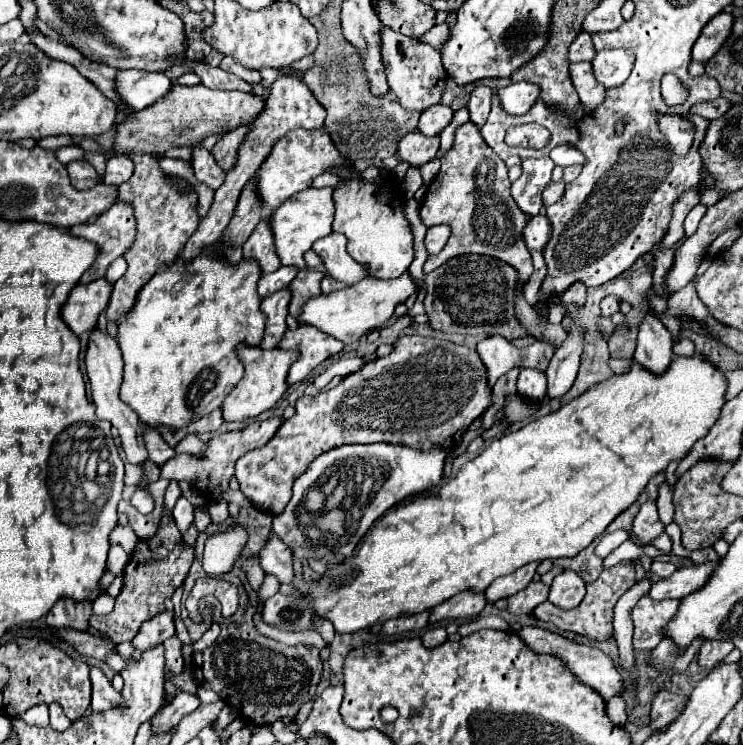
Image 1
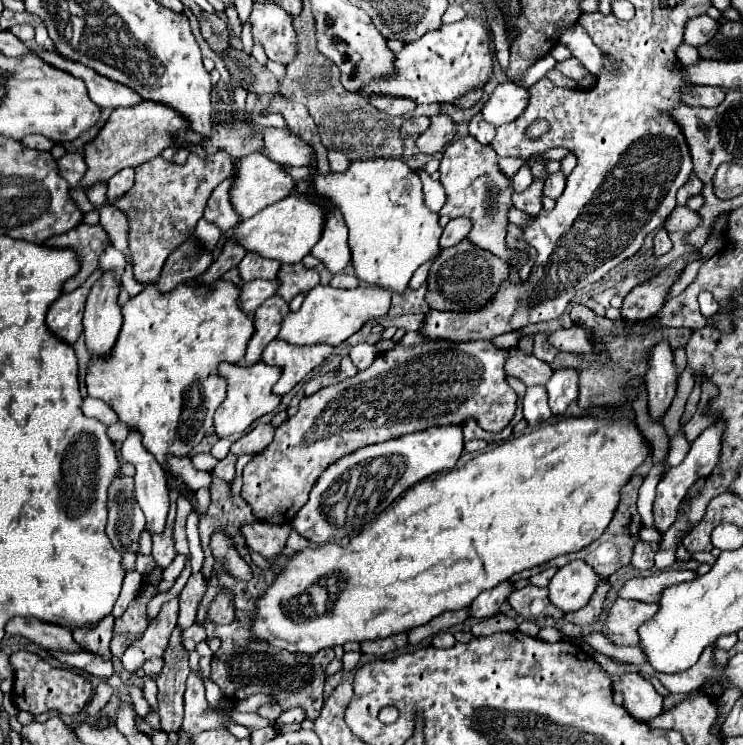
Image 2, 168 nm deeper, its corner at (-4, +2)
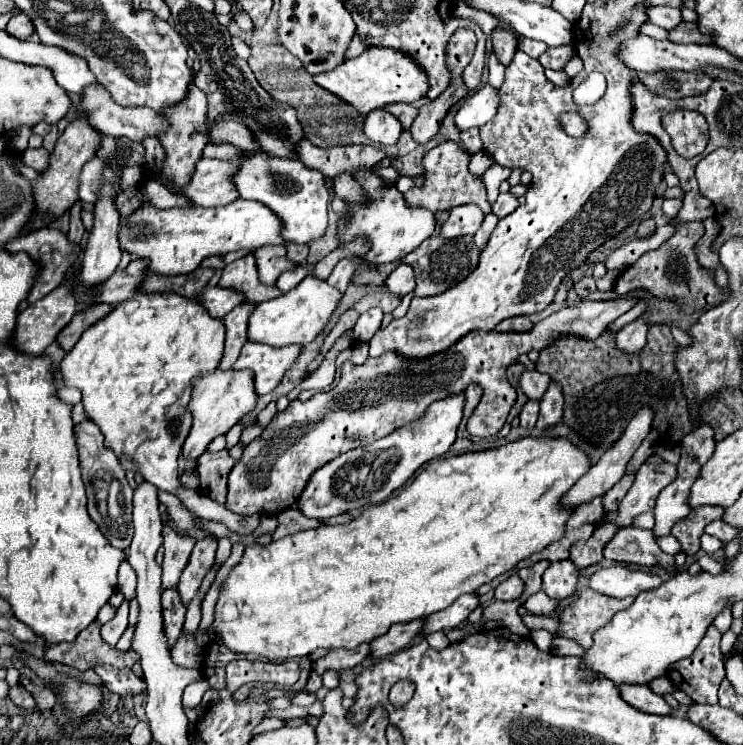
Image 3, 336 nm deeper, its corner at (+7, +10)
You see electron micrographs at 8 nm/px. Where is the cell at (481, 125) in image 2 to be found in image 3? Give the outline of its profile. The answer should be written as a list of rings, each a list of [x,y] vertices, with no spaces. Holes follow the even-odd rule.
[[[471,127],[471,129],[463,131],[463,133],[461,133],[461,143],[465,145],[465,149],[467,149],[469,153],[479,153],[479,151],[483,151],[483,141],[481,141],[481,137],[479,137],[479,127]]]

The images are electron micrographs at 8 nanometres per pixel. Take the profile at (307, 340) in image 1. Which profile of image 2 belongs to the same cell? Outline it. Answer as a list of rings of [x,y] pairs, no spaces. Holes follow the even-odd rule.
[[[270,341],[262,353],[262,361],[268,365],[276,365],[282,369],[278,383],[274,385],[274,393],[284,397],[298,385],[314,367],[318,367],[328,355],[332,347],[328,345],[312,345],[312,347],[296,347],[286,341]]]

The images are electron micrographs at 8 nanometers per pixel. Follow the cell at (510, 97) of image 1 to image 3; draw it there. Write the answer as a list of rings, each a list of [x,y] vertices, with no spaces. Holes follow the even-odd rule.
[[[489,83],[467,97],[461,109],[455,115],[455,123],[461,131],[469,127],[481,127],[491,121],[499,111],[499,89],[491,87]]]

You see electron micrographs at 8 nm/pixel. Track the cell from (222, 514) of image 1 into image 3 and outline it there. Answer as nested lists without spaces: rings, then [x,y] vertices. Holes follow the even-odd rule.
[[[275,402],[269,403],[265,409],[263,409],[257,416],[256,416],[256,425],[260,427],[266,427],[271,420],[273,419],[274,415],[277,414],[277,407]]]

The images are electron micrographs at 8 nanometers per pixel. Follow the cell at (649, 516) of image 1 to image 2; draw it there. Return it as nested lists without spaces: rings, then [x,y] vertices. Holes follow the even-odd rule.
[[[716,423],[710,425],[710,427],[692,443],[686,459],[684,459],[678,467],[672,467],[672,469],[668,469],[668,471],[662,475],[662,479],[660,479],[660,483],[658,483],[658,487],[656,487],[656,501],[654,501],[654,519],[656,519],[656,527],[658,527],[662,533],[668,529],[668,525],[672,525],[672,523],[676,521],[678,505],[680,505],[680,501],[686,497],[688,489],[690,489],[698,479],[708,477],[708,473],[714,469],[716,461],[720,459],[720,433],[722,433],[720,425],[716,425]]]

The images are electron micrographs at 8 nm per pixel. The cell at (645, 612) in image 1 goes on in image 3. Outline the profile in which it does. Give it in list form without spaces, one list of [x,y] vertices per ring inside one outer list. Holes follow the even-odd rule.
[[[587,587],[561,613],[559,635],[571,637],[589,649],[593,645],[593,633],[605,627],[613,619],[615,613],[627,609],[633,601],[635,601],[633,597],[613,599],[613,597],[595,593],[593,589]]]

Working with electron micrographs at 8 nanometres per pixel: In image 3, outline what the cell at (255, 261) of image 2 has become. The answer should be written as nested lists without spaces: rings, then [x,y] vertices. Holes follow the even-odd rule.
[[[249,253],[229,265],[225,265],[223,275],[219,279],[221,287],[233,287],[245,293],[247,301],[259,303],[267,301],[271,297],[277,297],[281,291],[277,287],[265,287],[259,277],[257,277],[257,265],[255,265],[255,255]]]

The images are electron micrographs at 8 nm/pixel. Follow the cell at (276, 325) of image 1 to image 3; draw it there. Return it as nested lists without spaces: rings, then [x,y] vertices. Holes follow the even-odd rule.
[[[245,301],[223,317],[223,323],[227,329],[227,339],[225,339],[225,355],[223,355],[219,369],[223,369],[223,371],[231,369],[233,363],[237,361],[243,345],[247,343],[247,325],[249,325],[249,317],[255,311],[255,307],[257,307],[255,303]]]

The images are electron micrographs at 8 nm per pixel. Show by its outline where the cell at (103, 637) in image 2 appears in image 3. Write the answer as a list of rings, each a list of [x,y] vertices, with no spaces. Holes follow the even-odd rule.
[[[93,621],[87,629],[83,629],[75,637],[75,641],[49,645],[45,649],[45,659],[71,665],[79,671],[91,669],[91,665],[97,665],[97,663],[107,663],[117,669],[131,669],[133,663],[139,661],[139,655],[133,649],[119,651],[111,647],[101,639],[99,629],[101,629],[101,623]]]

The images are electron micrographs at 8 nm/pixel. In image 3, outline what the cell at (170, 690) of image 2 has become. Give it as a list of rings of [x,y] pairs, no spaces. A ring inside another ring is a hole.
[[[167,589],[163,591],[161,597],[161,607],[163,607],[163,629],[169,647],[177,643],[177,637],[181,635],[183,621],[185,621],[185,605],[181,605],[181,599],[177,595],[177,589]]]

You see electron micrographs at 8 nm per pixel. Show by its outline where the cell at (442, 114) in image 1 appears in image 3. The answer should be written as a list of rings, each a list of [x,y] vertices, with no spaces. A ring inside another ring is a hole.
[[[377,109],[369,113],[365,119],[365,135],[375,143],[395,145],[403,135],[403,125],[395,115],[383,109]]]

